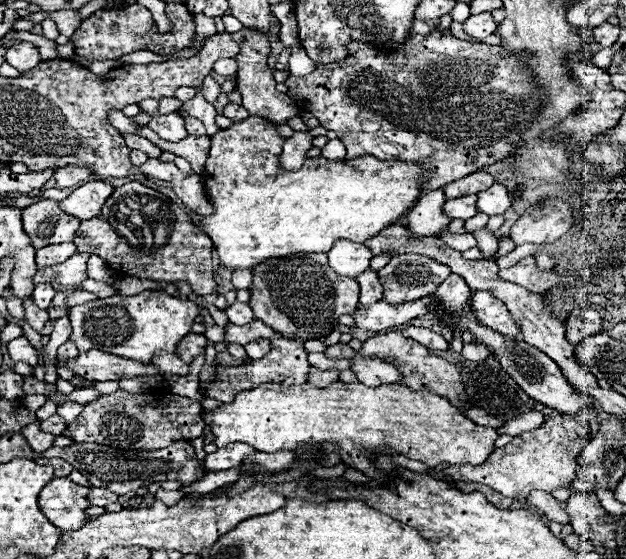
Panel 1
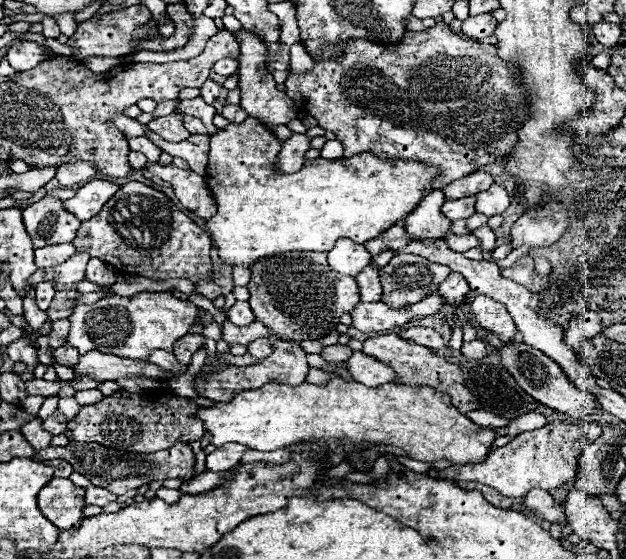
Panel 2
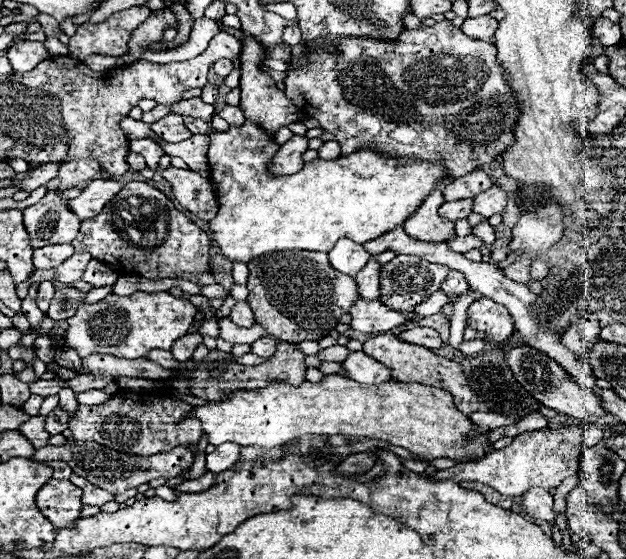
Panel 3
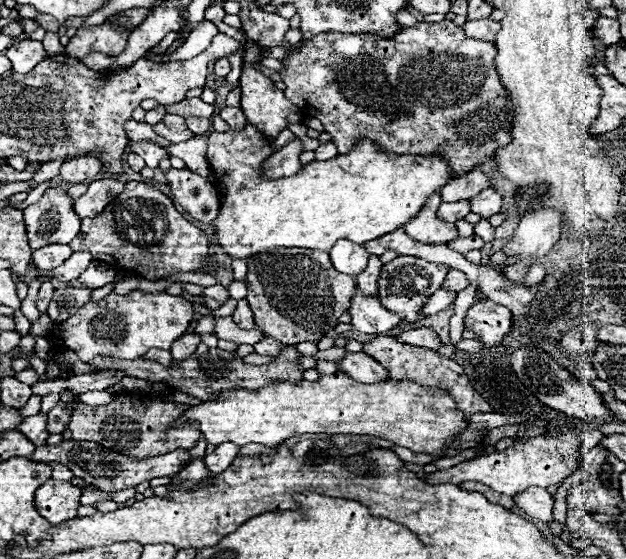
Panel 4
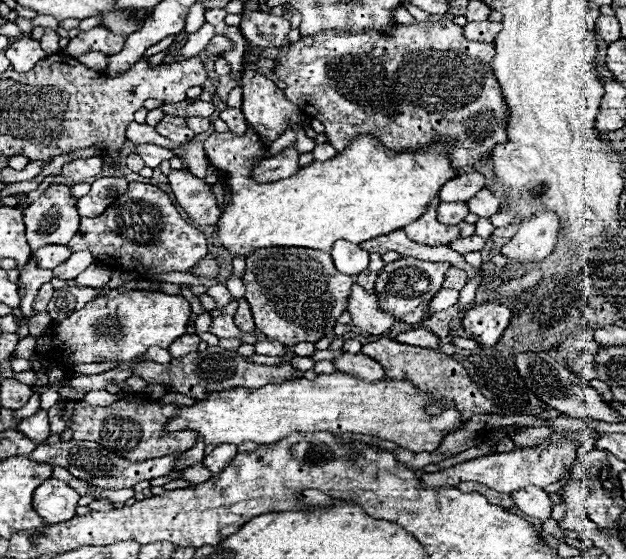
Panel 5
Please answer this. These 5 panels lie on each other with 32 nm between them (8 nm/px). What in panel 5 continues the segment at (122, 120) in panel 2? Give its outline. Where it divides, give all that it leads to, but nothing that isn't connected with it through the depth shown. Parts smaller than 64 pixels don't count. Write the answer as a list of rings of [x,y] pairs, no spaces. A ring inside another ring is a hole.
[[[132,122],[128,128],[126,128],[126,138],[134,144],[158,144],[158,146],[164,146],[164,148],[178,148],[180,144],[160,136],[154,132],[154,128],[146,126],[146,124],[138,124],[138,122]]]

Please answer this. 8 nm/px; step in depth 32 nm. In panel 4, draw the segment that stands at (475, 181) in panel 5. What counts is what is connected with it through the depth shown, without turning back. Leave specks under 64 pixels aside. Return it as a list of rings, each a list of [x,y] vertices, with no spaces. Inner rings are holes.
[[[472,170],[464,176],[458,176],[458,178],[452,178],[442,190],[440,190],[440,196],[442,196],[442,202],[462,202],[462,200],[470,200],[474,198],[476,194],[480,194],[484,188],[488,188],[488,178],[478,172],[478,170]]]

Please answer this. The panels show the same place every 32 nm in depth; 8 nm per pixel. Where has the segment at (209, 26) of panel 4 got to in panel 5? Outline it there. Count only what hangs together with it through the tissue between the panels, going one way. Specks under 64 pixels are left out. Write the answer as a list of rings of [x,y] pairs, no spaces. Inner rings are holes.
[[[204,24],[198,34],[190,34],[190,36],[188,36],[186,44],[178,50],[178,56],[176,56],[176,58],[180,58],[180,56],[182,56],[182,58],[192,58],[192,56],[200,54],[200,52],[208,46],[208,40],[210,40],[214,34],[216,34],[216,32],[214,32],[214,26]]]

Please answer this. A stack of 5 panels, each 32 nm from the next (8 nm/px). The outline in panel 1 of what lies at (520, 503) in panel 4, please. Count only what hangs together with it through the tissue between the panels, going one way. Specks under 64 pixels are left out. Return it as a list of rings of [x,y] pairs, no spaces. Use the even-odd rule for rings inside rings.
[[[532,490],[526,498],[526,504],[536,510],[542,518],[550,520],[550,522],[560,522],[560,524],[568,524],[568,514],[566,514],[566,504],[558,502],[552,494],[548,492],[540,492],[540,490]]]

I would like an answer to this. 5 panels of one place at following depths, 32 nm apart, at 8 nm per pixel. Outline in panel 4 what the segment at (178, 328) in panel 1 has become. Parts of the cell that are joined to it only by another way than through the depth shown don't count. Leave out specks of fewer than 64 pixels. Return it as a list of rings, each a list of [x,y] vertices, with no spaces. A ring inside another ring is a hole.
[[[132,290],[126,296],[110,292],[98,302],[84,304],[74,316],[64,320],[60,332],[52,336],[52,344],[76,352],[82,362],[90,362],[98,354],[118,360],[136,360],[150,348],[170,350],[172,342],[186,334],[192,316],[192,304],[182,296],[170,296],[166,292],[150,294],[142,290]]]

